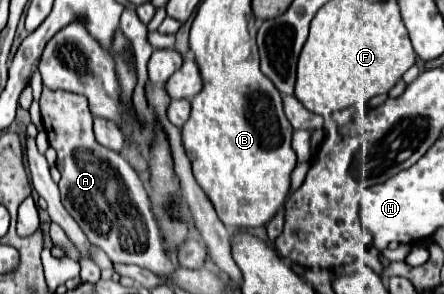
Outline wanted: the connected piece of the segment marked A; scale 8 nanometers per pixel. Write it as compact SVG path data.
M44 87L40 111L48 141L58 153L62 205L76 219L88 241L104 249L112 263L132 263L158 275L172 273L174 263L164 249L158 223L150 211L146 187L120 153L108 151L94 139L92 113L84 95Z

